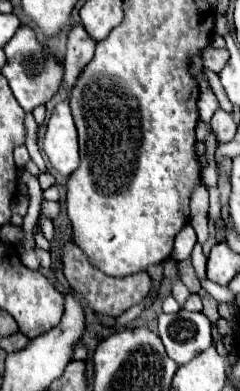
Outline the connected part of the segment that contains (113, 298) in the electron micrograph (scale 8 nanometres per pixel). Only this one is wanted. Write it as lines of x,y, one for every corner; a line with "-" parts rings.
74,240
66,242
64,254
62,254
62,262
64,262
64,276
70,282
72,290
76,294
84,296
88,306
94,312
98,312
98,314
106,314
106,316
114,316
116,318
116,316
124,314
130,306
142,302
148,296
150,288
152,288
152,278
146,272
130,274
130,276
124,276
124,278
112,278
112,276
102,274
98,268
92,266
90,258
86,258
82,248

